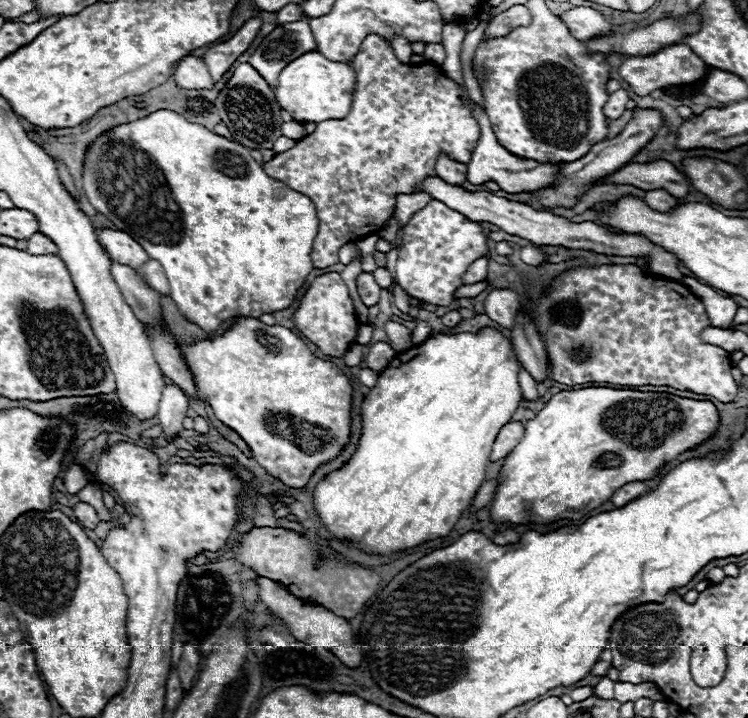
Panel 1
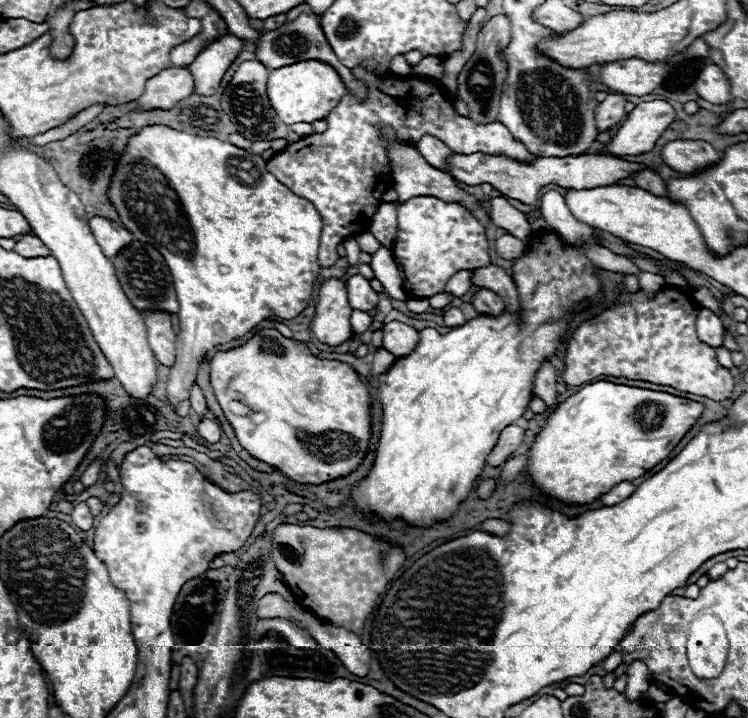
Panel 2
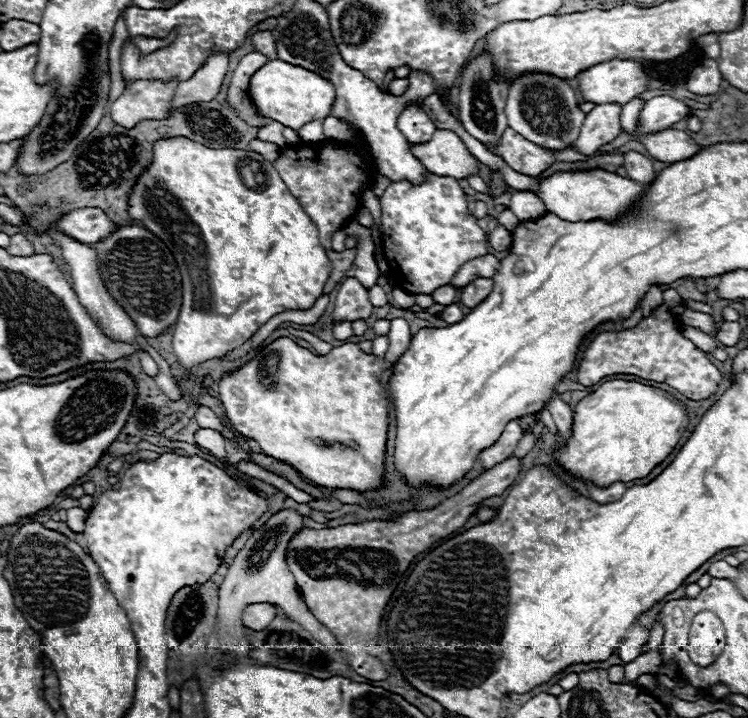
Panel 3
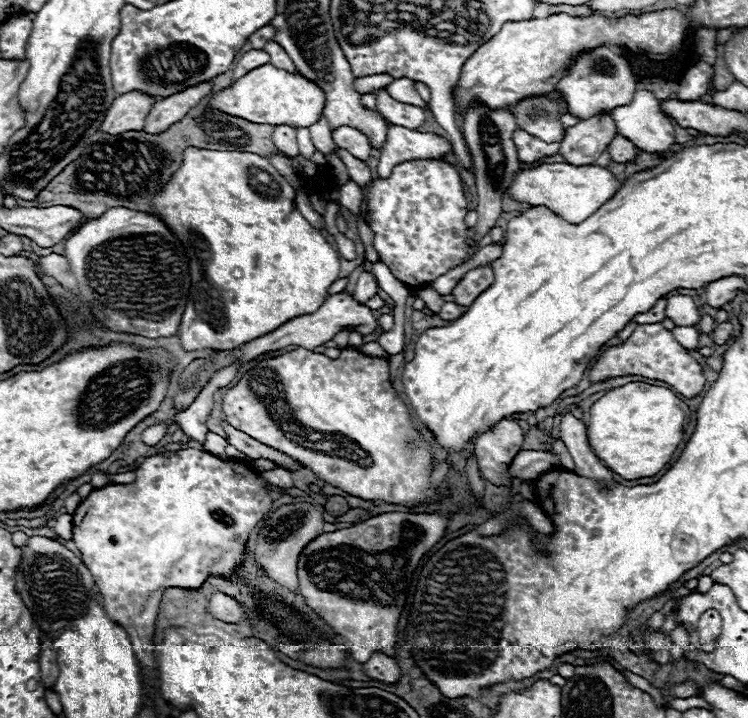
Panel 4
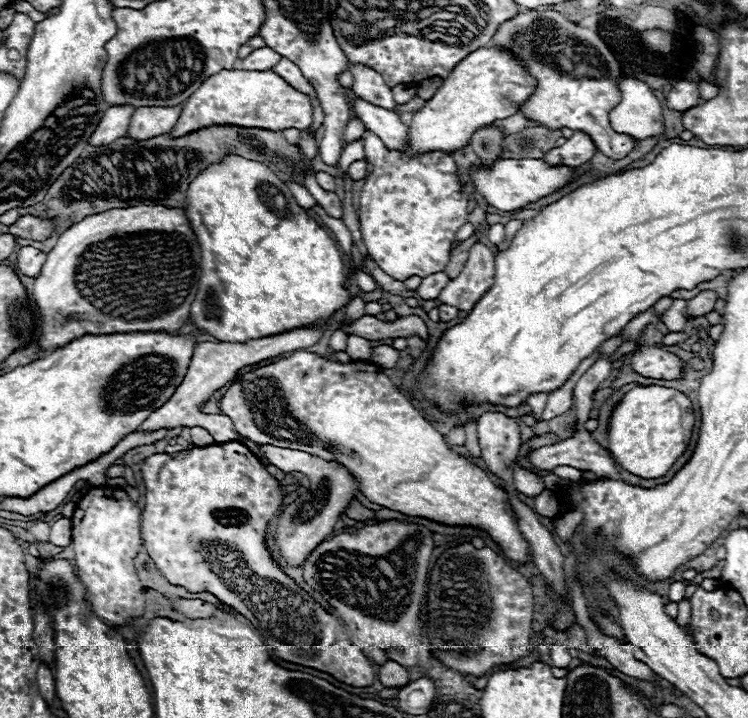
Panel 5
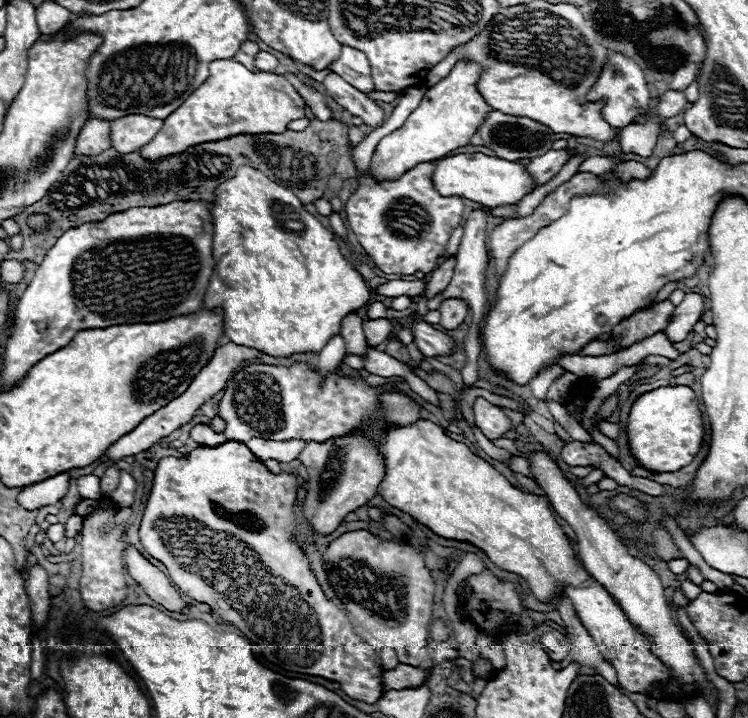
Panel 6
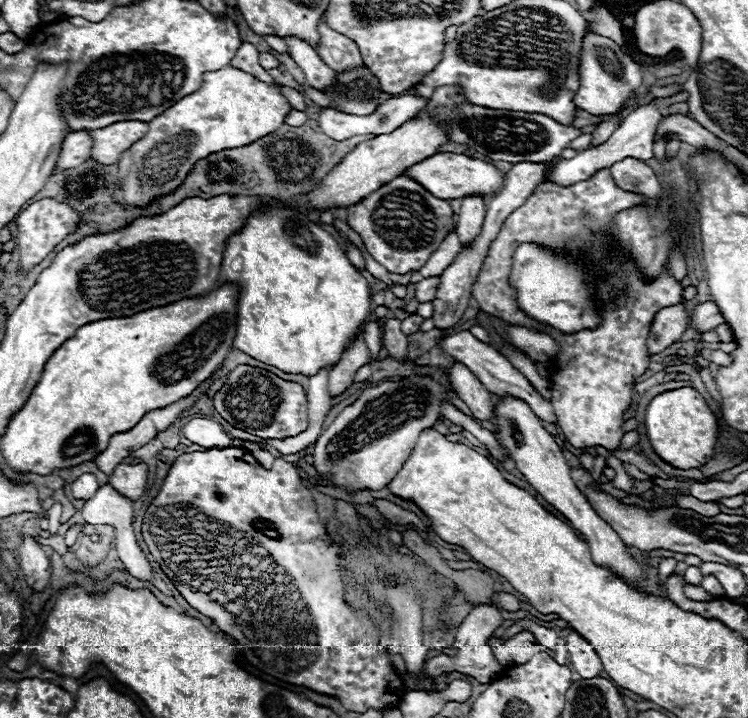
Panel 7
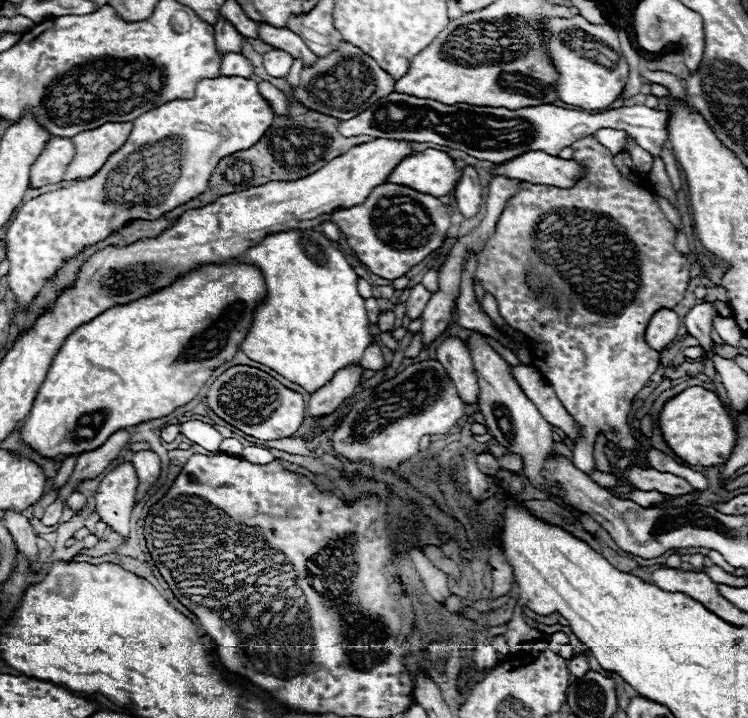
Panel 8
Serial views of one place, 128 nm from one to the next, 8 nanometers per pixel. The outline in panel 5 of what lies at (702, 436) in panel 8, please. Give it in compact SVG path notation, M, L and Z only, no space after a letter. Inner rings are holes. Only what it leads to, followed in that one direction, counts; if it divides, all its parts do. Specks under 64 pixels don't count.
M636 386L614 406L606 440L614 462L640 478L664 476L686 450L694 426L692 402L678 390L666 386Z

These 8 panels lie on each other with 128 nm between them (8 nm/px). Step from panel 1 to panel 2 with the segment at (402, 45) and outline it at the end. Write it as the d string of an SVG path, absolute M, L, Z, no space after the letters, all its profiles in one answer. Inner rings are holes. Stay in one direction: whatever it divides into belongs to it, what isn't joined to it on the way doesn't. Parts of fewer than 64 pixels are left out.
M396 56L394 62L390 64L390 74L394 74L394 76L408 76L410 72L412 72L412 66L408 66L404 56Z

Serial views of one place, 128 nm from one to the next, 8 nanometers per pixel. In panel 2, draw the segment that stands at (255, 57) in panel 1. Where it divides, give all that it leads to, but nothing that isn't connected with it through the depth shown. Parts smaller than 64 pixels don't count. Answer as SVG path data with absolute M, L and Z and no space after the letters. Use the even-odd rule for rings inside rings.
M300 4L296 8L292 8L288 12L288 18L286 22L276 28L276 30L270 30L266 32L260 40L258 40L258 46L256 46L256 60L260 60L268 70L274 70L274 68L282 68L282 66L288 66L288 64L294 64L294 62L300 62L300 60L324 60L328 64L332 64L338 74L342 76L344 84L348 90L354 90L358 96L364 96L364 84L354 80L350 68L346 68L344 64L340 64L340 60L336 58L336 54L332 52L330 44L326 42L324 34L322 34L322 28L320 28L320 18L312 12L312 8L308 4Z

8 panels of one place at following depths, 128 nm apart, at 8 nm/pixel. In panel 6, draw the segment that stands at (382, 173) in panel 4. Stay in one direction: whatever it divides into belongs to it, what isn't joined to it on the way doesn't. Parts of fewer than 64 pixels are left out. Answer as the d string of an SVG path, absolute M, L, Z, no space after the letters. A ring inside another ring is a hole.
M330 74L324 82L326 92L352 116L362 118L362 122L370 128L380 128L384 124L384 110L376 104L376 100L370 100L366 94L344 82L338 74Z

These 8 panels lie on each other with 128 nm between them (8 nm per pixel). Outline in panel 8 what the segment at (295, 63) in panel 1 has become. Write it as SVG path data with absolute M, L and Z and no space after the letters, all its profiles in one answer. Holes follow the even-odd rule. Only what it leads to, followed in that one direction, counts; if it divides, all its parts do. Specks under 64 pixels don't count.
M242 76L204 78L196 84L194 98L172 100L136 118L134 128L124 142L124 148L120 148L120 152L114 152L100 172L70 188L46 192L26 202L12 218L4 246L6 258L10 262L8 286L16 294L18 304L26 308L32 296L44 286L44 280L52 276L66 258L76 256L84 246L106 238L110 232L116 232L116 228L122 228L128 220L156 220L164 212L170 212L172 208L196 198L200 192L206 190L212 168L224 156L254 146L272 126L272 122L274 110L258 92L258 82Z

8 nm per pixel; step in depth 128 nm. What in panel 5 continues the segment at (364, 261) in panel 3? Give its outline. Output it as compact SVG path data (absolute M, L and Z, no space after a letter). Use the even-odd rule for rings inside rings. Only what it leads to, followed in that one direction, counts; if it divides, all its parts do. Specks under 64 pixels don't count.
M360 272L360 274L356 276L356 286L358 286L362 292L374 292L374 290L376 290L376 280L374 280L370 274ZM354 296L350 300L350 304L348 304L348 308L346 308L344 318L360 318L360 316L364 316L364 306L366 306L366 302L360 296Z

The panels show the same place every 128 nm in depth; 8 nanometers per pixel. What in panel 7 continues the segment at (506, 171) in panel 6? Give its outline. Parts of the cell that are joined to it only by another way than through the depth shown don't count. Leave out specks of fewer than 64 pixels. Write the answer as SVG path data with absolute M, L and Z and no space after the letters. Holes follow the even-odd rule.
M438 152L412 168L408 168L404 174L412 176L416 182L420 182L432 196L440 200L454 200L454 198L464 198L464 196L496 196L500 194L504 186L504 172L500 172L494 164L470 158L464 154L452 154L452 152Z

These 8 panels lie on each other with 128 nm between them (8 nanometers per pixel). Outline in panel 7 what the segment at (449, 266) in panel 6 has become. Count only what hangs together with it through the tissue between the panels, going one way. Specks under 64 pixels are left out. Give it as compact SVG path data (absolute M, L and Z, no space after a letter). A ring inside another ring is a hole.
M430 276L430 278L420 280L418 288L416 288L418 302L430 302L430 300L434 300L438 286L440 286L440 276Z

